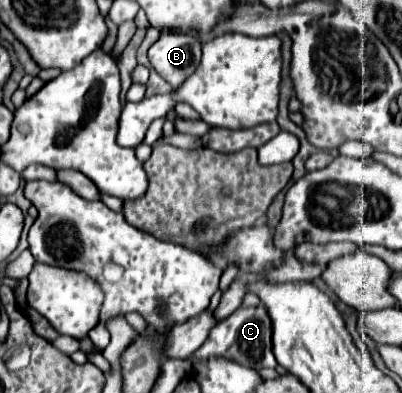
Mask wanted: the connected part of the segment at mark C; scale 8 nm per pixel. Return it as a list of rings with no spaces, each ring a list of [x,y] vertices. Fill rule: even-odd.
[[[264,305],[258,307],[240,307],[236,313],[228,315],[226,319],[218,321],[208,339],[202,343],[200,349],[194,351],[196,359],[208,359],[212,355],[234,359],[244,367],[276,367],[276,359],[272,355],[272,321]]]

